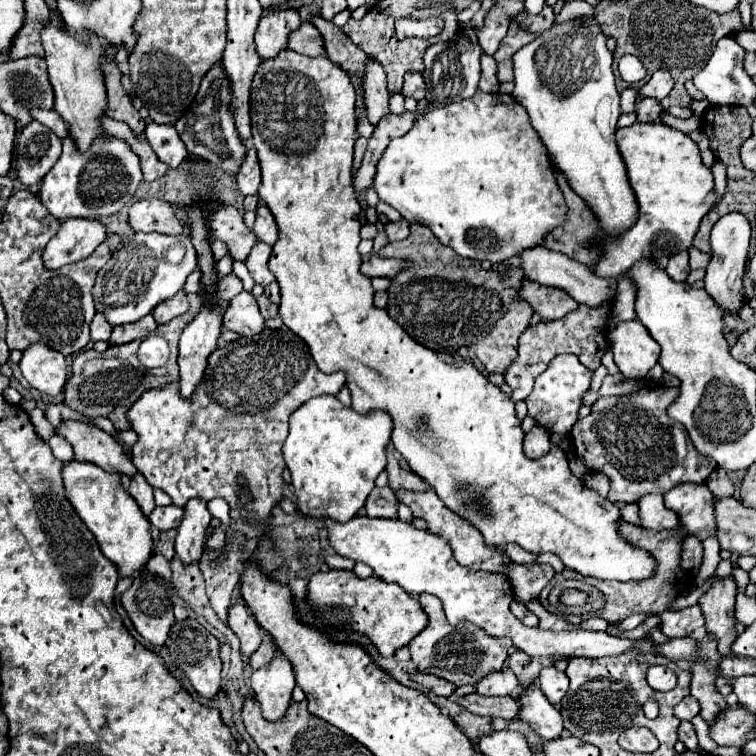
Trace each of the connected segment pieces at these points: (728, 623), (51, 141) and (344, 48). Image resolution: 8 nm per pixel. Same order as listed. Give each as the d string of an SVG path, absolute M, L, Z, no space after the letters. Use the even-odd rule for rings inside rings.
M732 576L726 580L714 582L714 586L698 600L704 614L706 634L718 640L718 652L722 658L732 658L732 644L738 636L736 618L734 618L734 602L736 602L736 582Z
M40 122L28 124L18 140L14 152L14 168L26 186L40 184L48 170L56 164L62 152L62 140Z
M314 14L310 18L310 22L320 30L322 38L324 38L326 56L334 64L344 68L346 72L356 72L356 76L362 78L366 54L340 28L336 28L332 22L324 20L320 14Z

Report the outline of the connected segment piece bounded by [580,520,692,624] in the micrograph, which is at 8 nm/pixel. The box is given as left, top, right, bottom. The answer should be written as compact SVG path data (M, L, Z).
M620 520L618 524L618 532L624 540L632 542L634 546L646 550L656 562L656 574L648 580L640 580L640 582L616 582L616 580L596 580L596 578L588 578L588 576L580 576L586 584L596 586L600 592L604 592L608 596L606 606L598 611L598 616L614 624L618 620L624 620L636 612L646 612L646 614L662 614L666 610L672 608L674 600L684 592L684 588L690 588L690 578L692 574L680 568L680 560L682 560L682 544L684 544L684 530L682 528L674 528L674 530L662 530L662 532L652 532L646 530L642 526L630 524Z

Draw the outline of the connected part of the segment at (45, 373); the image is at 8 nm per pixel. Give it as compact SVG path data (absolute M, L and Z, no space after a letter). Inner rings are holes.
M30 344L20 360L22 376L42 394L56 396L66 384L66 358L46 344Z

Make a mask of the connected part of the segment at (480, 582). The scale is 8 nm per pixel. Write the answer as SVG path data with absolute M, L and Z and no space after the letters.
M354 516L352 520L340 524L336 520L318 520L326 530L328 530L328 540L330 546L334 548L336 554L346 556L354 562L364 562L374 570L374 576L382 578L384 582L394 582L398 586L402 586L406 592L414 592L414 594L432 594L436 598L442 600L446 618L452 626L456 626L460 620L470 620L474 622L478 628L486 630L490 636L506 636L514 642L516 648L524 650L530 656L554 656L554 654L564 654L564 656L582 656L582 658L604 658L604 656L620 656L626 652L646 652L646 654L656 654L656 656L664 656L670 662L680 662L680 660L688 660L690 664L700 662L700 642L696 638L684 636L684 638L672 638L664 644L656 644L654 640L648 638L640 638L640 640L632 640L632 638L618 638L618 636L608 636L608 632L594 632L594 630L572 630L572 632L544 632L540 628L528 628L524 626L512 612L510 612L510 602L512 602L512 586L508 582L508 578L504 574L492 574L492 572L474 572L470 568L460 566L454 556L452 550L448 546L446 540L442 540L440 536L434 536L430 532L418 530L414 528L410 522L402 522L398 518L394 520L384 520L384 518L368 518L368 516Z

